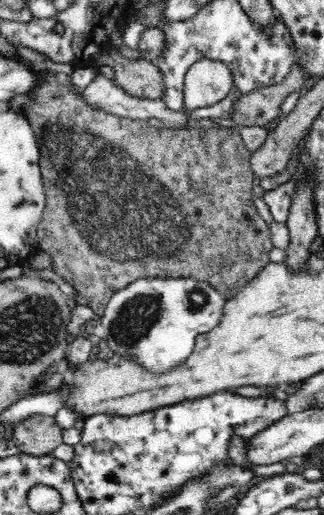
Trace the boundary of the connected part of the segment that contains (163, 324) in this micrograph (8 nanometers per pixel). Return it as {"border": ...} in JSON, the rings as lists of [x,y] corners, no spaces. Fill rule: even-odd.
{"border":[[[193,276],[138,279],[116,290],[100,314],[101,325],[108,331],[103,348],[120,354],[136,354],[138,359],[144,357],[152,369],[168,369],[168,365],[188,357],[196,336],[220,325],[228,301],[210,281]]]}

